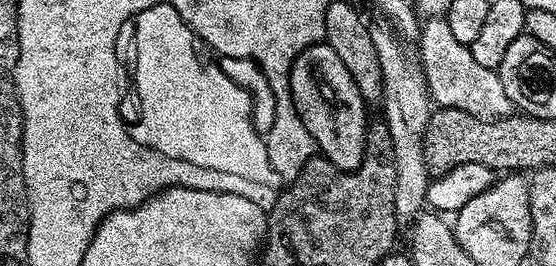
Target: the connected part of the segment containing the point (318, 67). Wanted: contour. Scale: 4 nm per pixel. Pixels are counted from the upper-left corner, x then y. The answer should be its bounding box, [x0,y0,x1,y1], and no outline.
[288,43,368,171]

